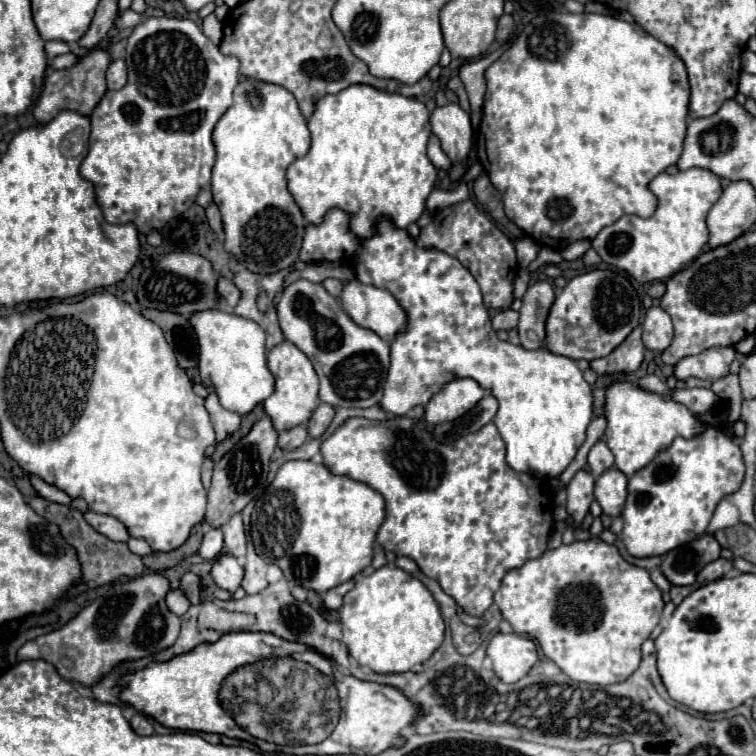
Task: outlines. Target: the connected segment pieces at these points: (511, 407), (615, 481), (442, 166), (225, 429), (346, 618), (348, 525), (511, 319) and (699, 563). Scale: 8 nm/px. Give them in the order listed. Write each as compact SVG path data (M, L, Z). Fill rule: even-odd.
M331 208L319 224L305 228L299 260L303 262L349 262L357 280L373 284L395 296L407 314L407 324L401 334L391 340L391 368L385 384L381 408L389 416L405 416L413 406L427 404L427 400L453 378L475 378L483 388L495 392L499 410L493 418L501 438L507 444L507 464L517 472L535 472L545 478L559 476L575 458L579 446L585 442L587 426L593 418L593 390L583 380L577 362L551 354L545 348L525 350L511 342L497 338L491 328L491 318L483 306L481 290L473 274L453 256L437 248L419 248L407 230L397 228L389 218L379 218L375 232L369 238L359 238L349 228L351 216L339 208Z
M609 468L595 482L595 498L601 504L603 512L609 516L619 516L627 498L629 478L617 468Z
M431 136L429 138L429 148L427 148L427 156L429 156L429 160L433 162L433 166L435 168L439 168L439 170L451 170L451 160L447 158L447 154L441 150L441 144L439 144L439 140L435 138L435 136Z
M211 392L207 398L205 398L205 408L211 416L211 422L213 422L213 428L215 428L215 434L217 434L217 442L225 440L227 436L231 436L233 432L239 430L239 424L241 424L241 416L235 414L235 412L229 412L225 410L221 404L219 404L219 398L215 392Z
M383 566L373 574L359 578L355 588L347 592L343 606L339 610L341 624L343 624L343 644L349 648L349 654L361 664L369 666L375 672L407 672L413 666L431 658L431 654L441 646L445 622L439 612L439 604L435 602L433 594L425 588L425 584L415 578L413 574L401 568Z
M289 460L277 470L265 494L255 502L251 514L251 540L255 552L265 562L279 566L287 582L323 594L351 580L365 566L371 564L373 542L383 522L383 516L385 516L383 496L365 482L357 482L347 476L335 476L327 472L323 464L315 464L311 460Z
M503 310L499 314L495 314L493 318L493 328L495 330L511 330L517 326L517 320L519 320L519 314L513 312L513 310Z
M703 534L661 558L661 572L675 586L691 586L703 566L717 560L721 546L713 534Z

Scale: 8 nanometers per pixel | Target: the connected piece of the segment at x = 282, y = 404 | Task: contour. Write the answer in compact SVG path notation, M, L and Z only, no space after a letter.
M281 342L267 354L267 364L275 376L275 392L265 400L265 412L273 418L277 430L293 428L295 424L305 424L311 418L311 412L319 406L319 378L313 370L311 360L291 342Z

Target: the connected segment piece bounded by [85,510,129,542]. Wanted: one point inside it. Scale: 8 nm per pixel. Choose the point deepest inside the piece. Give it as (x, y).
(107, 525)

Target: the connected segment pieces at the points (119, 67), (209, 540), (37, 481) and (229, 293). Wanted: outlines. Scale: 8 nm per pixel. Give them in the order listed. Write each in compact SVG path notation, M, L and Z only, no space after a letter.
M113 60L107 68L107 86L109 90L119 90L127 84L127 68L123 60Z
M219 528L207 530L199 548L199 556L203 560L215 560L221 552L223 552L223 532Z
M29 474L29 480L36 492L46 500L62 505L69 505L72 499L57 487L47 484L39 477Z
M219 278L219 296L223 296L223 302L229 302L229 306L235 306L241 298L241 290L227 278Z

